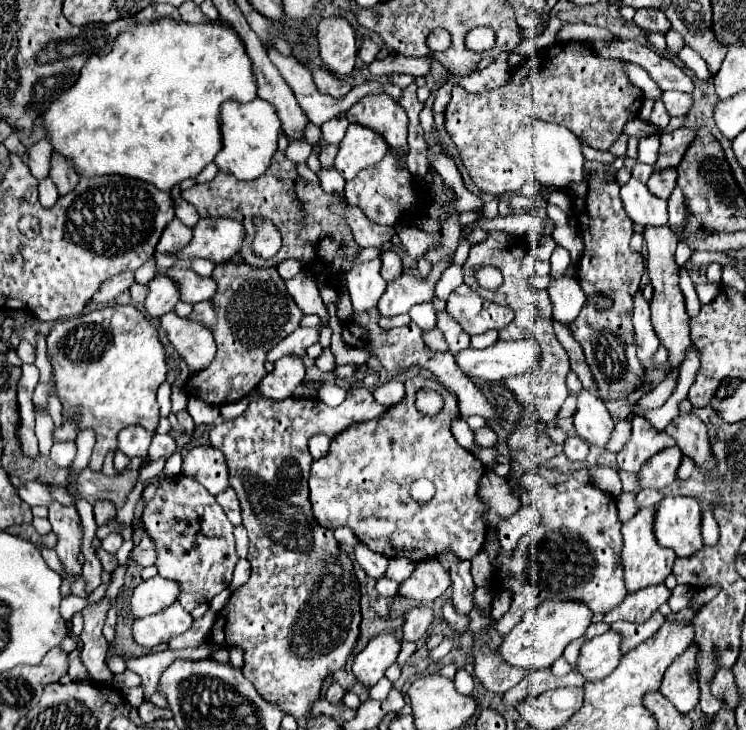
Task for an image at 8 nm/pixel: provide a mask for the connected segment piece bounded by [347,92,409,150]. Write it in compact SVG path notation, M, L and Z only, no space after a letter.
M367 94L347 112L347 120L383 134L391 148L407 150L407 112L389 94Z

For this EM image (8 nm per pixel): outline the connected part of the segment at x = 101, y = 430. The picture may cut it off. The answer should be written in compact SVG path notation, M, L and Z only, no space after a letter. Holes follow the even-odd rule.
M115 304L105 306L101 310L81 314L63 322L57 322L47 336L47 358L53 366L53 380L57 394L63 402L65 410L79 408L79 428L93 428L97 434L97 444L93 448L93 456L89 468L99 472L103 468L103 460L111 450L117 450L117 434L129 424L141 424L147 430L155 430L159 422L159 404L155 400L157 388L167 378L167 362L165 362L165 348L159 342L157 328L153 322L143 316L131 304ZM97 340L105 340L101 352L97 356Z

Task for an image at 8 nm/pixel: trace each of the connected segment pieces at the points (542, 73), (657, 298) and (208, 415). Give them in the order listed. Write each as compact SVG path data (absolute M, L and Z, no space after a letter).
M555 42L529 56L513 70L511 82L501 88L469 94L453 86L453 96L445 110L445 128L477 188L481 192L503 194L519 190L527 180L527 174L515 162L501 160L505 134L515 122L527 118L559 122L577 136L583 136L593 148L609 150L625 124L639 114L641 102L643 92L629 82L619 60L605 60L583 42Z
M669 224L665 226L645 226L643 238L647 242L647 270L653 284L653 300L651 300L651 318L655 332L659 334L661 344L669 350L669 362L677 368L683 360L685 348L691 344L689 338L689 318L685 312L685 300L679 288L679 266L675 264L675 246L677 234L671 230Z
M189 396L189 406L187 406L189 414L193 416L195 424L213 424L219 416L219 406L207 404L205 400L201 400L199 396Z

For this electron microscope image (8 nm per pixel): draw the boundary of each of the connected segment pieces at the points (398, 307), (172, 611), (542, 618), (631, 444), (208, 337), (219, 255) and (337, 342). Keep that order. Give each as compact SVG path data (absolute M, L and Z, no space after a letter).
M401 274L395 282L387 284L387 290L377 304L377 310L381 316L391 318L397 314L405 314L413 304L431 302L431 300L433 298L431 298L431 282L429 280Z
M175 602L173 606L169 606L167 610L155 616L135 620L133 636L140 646L153 648L161 642L167 642L169 638L183 634L191 624L193 624L193 616L185 612L179 606L179 602Z
M557 600L557 602L541 602L535 610L529 610L523 620L503 638L499 646L499 656L513 666L521 668L549 668L565 650L569 642L581 638L589 628L593 612L579 600Z
M633 416L633 434L631 440L619 452L617 464L621 470L639 472L643 464L647 464L657 452L675 446L675 440L665 432L655 430L643 416Z
M169 312L161 318L161 326L167 330L167 336L175 350L183 356L189 366L189 376L207 368L215 357L217 347L209 328L201 326L191 318L177 316Z
M201 218L193 226L193 240L177 256L155 254L155 274L165 272L175 260L209 258L215 264L229 262L241 248L245 238L243 224L233 218Z
M334 303L324 304L331 317L328 322L333 331L331 350L335 356L337 366L345 364L365 364L369 359L369 354L362 348L350 349L350 346L347 345L342 338L342 326L340 326L338 322L336 305Z

